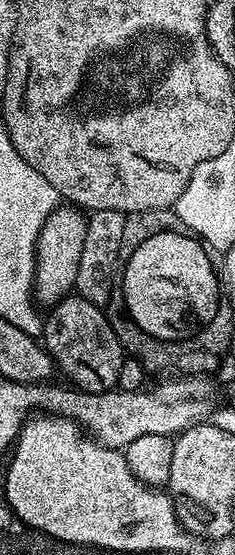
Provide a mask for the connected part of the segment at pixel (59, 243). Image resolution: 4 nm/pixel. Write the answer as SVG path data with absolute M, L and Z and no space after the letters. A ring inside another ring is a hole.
M60 205L56 207L52 215L45 221L35 246L35 286L33 288L33 298L40 308L50 309L75 291L77 265L81 265L81 249L85 246L86 228L87 215L74 205Z

